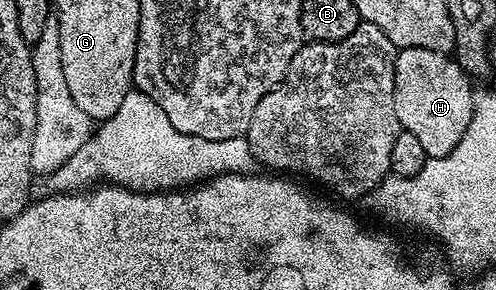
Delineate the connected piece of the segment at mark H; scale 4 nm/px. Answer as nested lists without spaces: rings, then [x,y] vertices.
[[[401,48],[397,50],[393,103],[402,130],[419,139],[426,159],[440,160],[463,140],[467,124],[473,122],[474,83],[456,57],[440,50]]]

